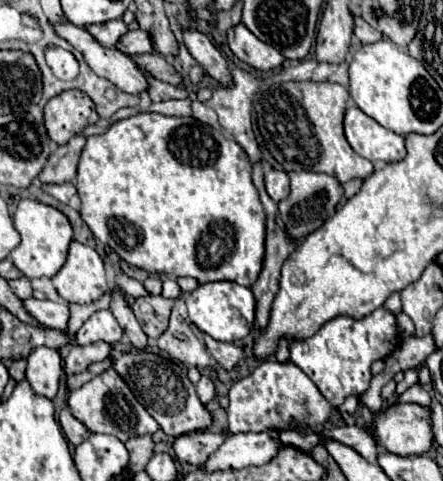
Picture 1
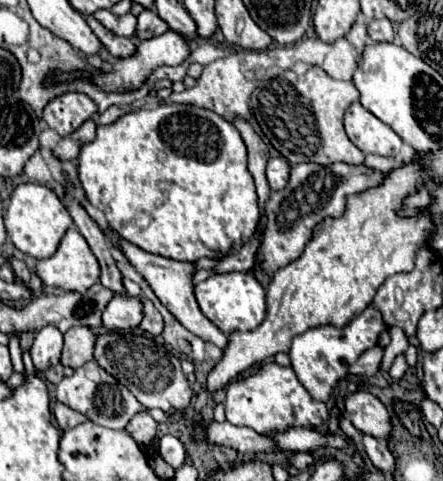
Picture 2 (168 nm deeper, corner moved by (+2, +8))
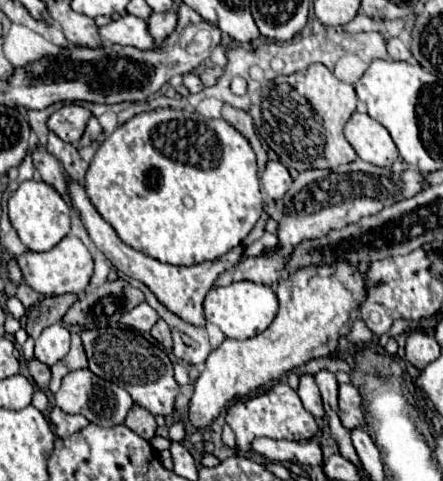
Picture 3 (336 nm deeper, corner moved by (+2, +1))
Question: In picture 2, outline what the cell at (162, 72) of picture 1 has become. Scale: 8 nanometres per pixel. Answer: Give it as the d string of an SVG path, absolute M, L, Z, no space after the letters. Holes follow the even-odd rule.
M85 16L87 24L91 26L91 30L95 32L95 36L99 38L101 46L111 54L111 56L129 56L129 52L133 52L133 40L123 38L123 36L115 36L113 32L109 32L101 22L97 22L93 16Z

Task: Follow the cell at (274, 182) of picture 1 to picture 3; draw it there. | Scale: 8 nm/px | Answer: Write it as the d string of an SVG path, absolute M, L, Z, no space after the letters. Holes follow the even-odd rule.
M269 161L263 175L261 175L261 183L265 187L267 197L271 199L281 199L287 189L291 187L291 175L289 171L279 163L279 161Z

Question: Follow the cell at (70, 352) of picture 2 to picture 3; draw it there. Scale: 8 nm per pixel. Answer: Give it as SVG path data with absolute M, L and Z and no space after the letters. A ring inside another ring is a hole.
M71 333L71 351L51 367L51 393L57 393L59 385L61 385L61 379L71 373L71 371L77 371L77 369L83 369L87 367L87 355L85 355L85 349L83 349L83 343L81 343L81 337L79 333Z

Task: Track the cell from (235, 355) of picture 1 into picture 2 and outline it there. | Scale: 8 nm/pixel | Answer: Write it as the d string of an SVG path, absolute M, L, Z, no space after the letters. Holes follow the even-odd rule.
M109 230L111 238L117 238L117 246L121 250L121 254L129 260L129 264L147 280L147 284L151 286L151 290L155 292L155 296L163 302L163 306L193 334L201 336L203 340L207 342L213 342L217 344L219 348L225 348L227 344L227 336L209 320L203 316L197 300L195 300L195 294L193 294L193 268L195 264L193 262L177 262L177 260L169 260L169 258L163 258L163 256L157 256L157 254L149 254L145 250L141 250L139 246L119 238L119 234L115 230Z

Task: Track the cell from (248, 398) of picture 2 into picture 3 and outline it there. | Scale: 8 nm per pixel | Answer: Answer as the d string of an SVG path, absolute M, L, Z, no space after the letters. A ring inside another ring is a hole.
M279 381L269 391L255 395L247 401L237 401L227 409L225 417L227 425L233 429L237 437L237 449L249 451L251 441L255 437L269 437L269 439L287 439L287 441L309 441L319 433L319 425L315 417L303 407L299 395L295 389L291 389L287 383Z

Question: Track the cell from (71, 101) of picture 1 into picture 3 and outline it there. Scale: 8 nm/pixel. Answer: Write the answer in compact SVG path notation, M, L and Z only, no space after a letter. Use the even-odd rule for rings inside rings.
M69 103L63 105L59 111L55 111L49 121L47 127L49 131L53 131L57 137L61 137L67 143L77 143L77 139L81 139L85 125L91 117L91 111L77 105L77 103Z

